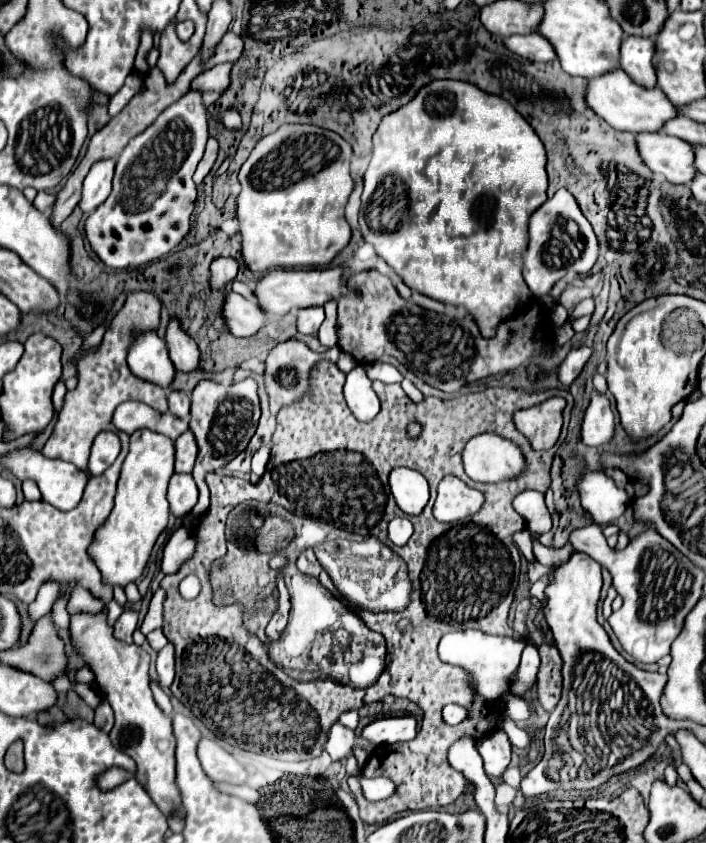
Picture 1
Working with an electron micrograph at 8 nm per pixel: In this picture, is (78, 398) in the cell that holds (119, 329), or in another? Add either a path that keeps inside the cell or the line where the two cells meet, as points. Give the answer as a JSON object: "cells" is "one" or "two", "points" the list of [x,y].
{"cells":"one","points":[[82,382]]}

